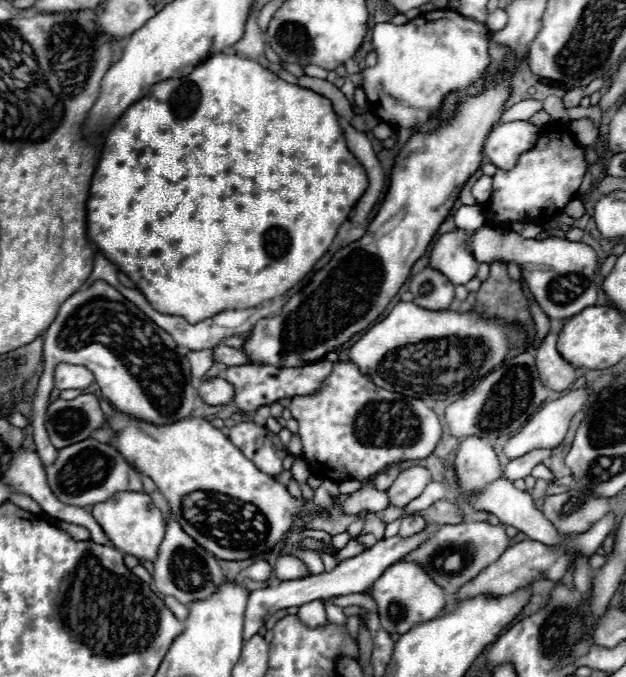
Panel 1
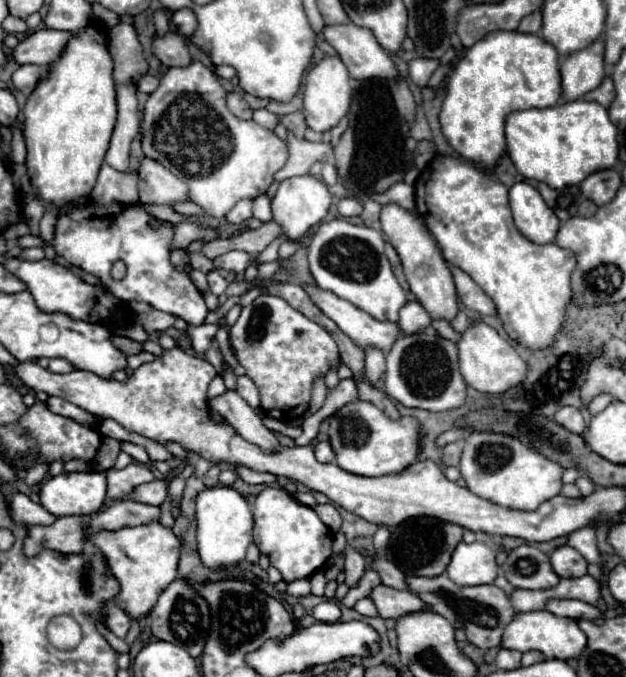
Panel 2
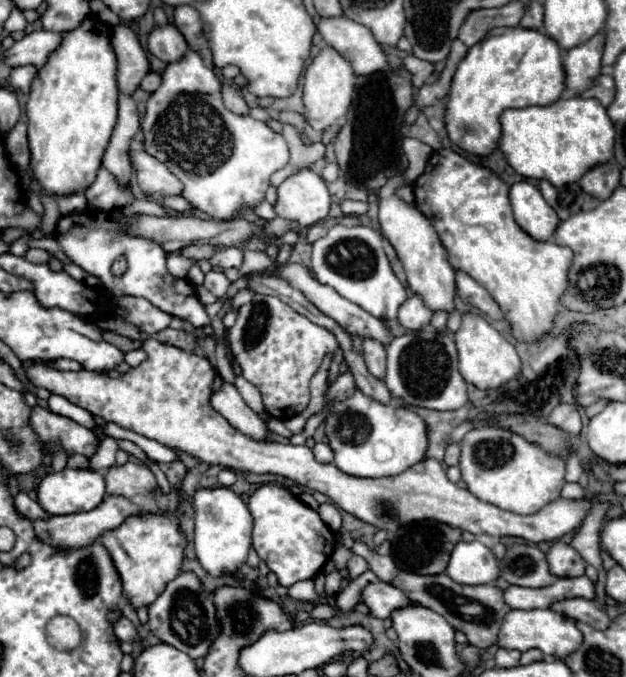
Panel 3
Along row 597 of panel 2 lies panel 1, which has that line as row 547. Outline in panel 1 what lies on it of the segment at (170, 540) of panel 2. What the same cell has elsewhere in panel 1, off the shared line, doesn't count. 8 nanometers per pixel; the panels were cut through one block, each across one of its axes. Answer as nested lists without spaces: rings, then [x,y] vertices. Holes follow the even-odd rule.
[[[118,492],[114,498],[100,502],[92,508],[92,516],[102,526],[108,540],[124,554],[136,556],[144,562],[154,562],[158,556],[158,546],[166,534],[166,522],[162,512],[152,504],[152,498],[144,492]]]

